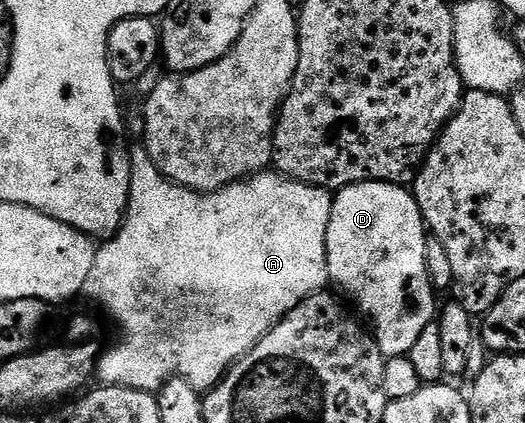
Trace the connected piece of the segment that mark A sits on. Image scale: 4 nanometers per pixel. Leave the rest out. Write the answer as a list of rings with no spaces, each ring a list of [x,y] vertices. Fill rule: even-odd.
[[[266,170],[257,173],[256,176],[247,180],[238,180],[235,184],[228,184],[225,188],[221,188],[218,192],[192,192],[189,188],[184,188],[179,186],[175,182],[171,182],[165,176],[158,175],[157,180],[152,180],[151,177],[145,176],[140,177],[139,182],[134,183],[133,190],[131,193],[131,199],[129,202],[129,209],[125,211],[125,220],[121,223],[121,228],[117,231],[115,236],[110,236],[104,241],[105,244],[96,249],[93,254],[93,265],[91,266],[91,274],[87,274],[87,282],[81,287],[81,296],[84,299],[89,299],[103,315],[109,316],[109,320],[113,323],[113,328],[117,331],[117,337],[113,340],[113,345],[109,349],[102,351],[100,353],[99,359],[96,364],[95,376],[96,379],[100,381],[102,385],[108,386],[110,388],[130,388],[131,390],[143,390],[144,392],[152,392],[154,394],[160,392],[161,388],[164,387],[165,383],[174,378],[180,378],[183,380],[189,380],[191,386],[195,386],[197,391],[204,394],[209,391],[210,388],[219,383],[223,377],[225,377],[226,372],[241,359],[245,353],[250,352],[254,346],[260,342],[265,335],[267,335],[270,330],[272,330],[273,325],[281,321],[289,311],[295,306],[299,306],[304,300],[309,296],[314,296],[316,292],[322,291],[330,283],[329,279],[329,267],[327,266],[327,246],[325,245],[325,239],[327,238],[327,226],[331,222],[331,210],[333,209],[333,196],[330,195],[326,189],[316,188],[310,184],[301,184],[297,180],[291,180],[287,176],[282,176],[273,170]]]

